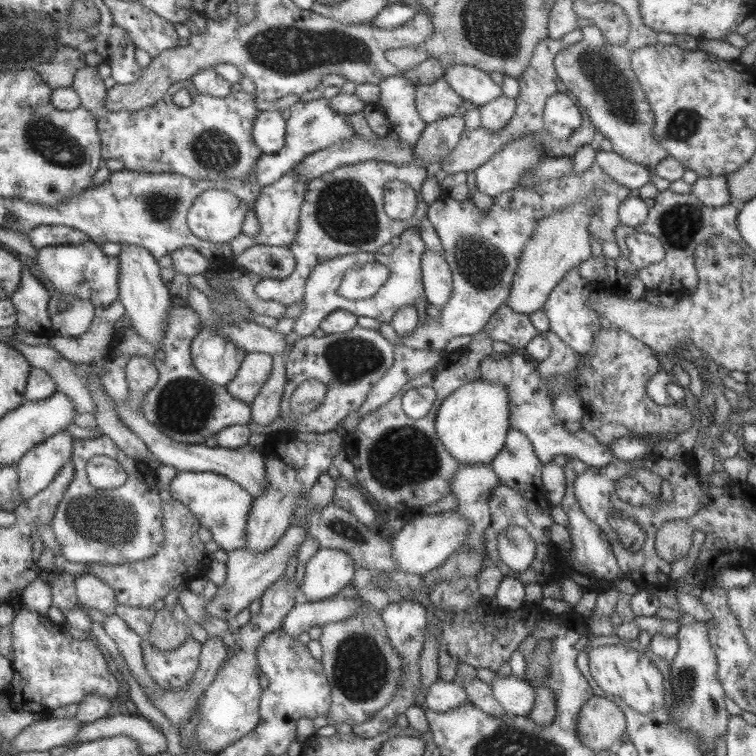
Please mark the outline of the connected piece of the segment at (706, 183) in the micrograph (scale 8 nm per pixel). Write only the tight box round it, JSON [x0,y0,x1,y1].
[692,175,733,208]

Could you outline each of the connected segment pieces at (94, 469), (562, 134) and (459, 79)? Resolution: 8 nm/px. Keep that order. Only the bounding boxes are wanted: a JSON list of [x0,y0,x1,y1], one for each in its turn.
[[87,454,127,490],[543,93,584,140],[442,64,502,107]]

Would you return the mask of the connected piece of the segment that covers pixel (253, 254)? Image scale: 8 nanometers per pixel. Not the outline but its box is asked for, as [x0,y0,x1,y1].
[231,245,295,279]

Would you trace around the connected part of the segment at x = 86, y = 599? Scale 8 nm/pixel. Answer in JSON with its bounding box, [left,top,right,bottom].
[75,574,118,614]

